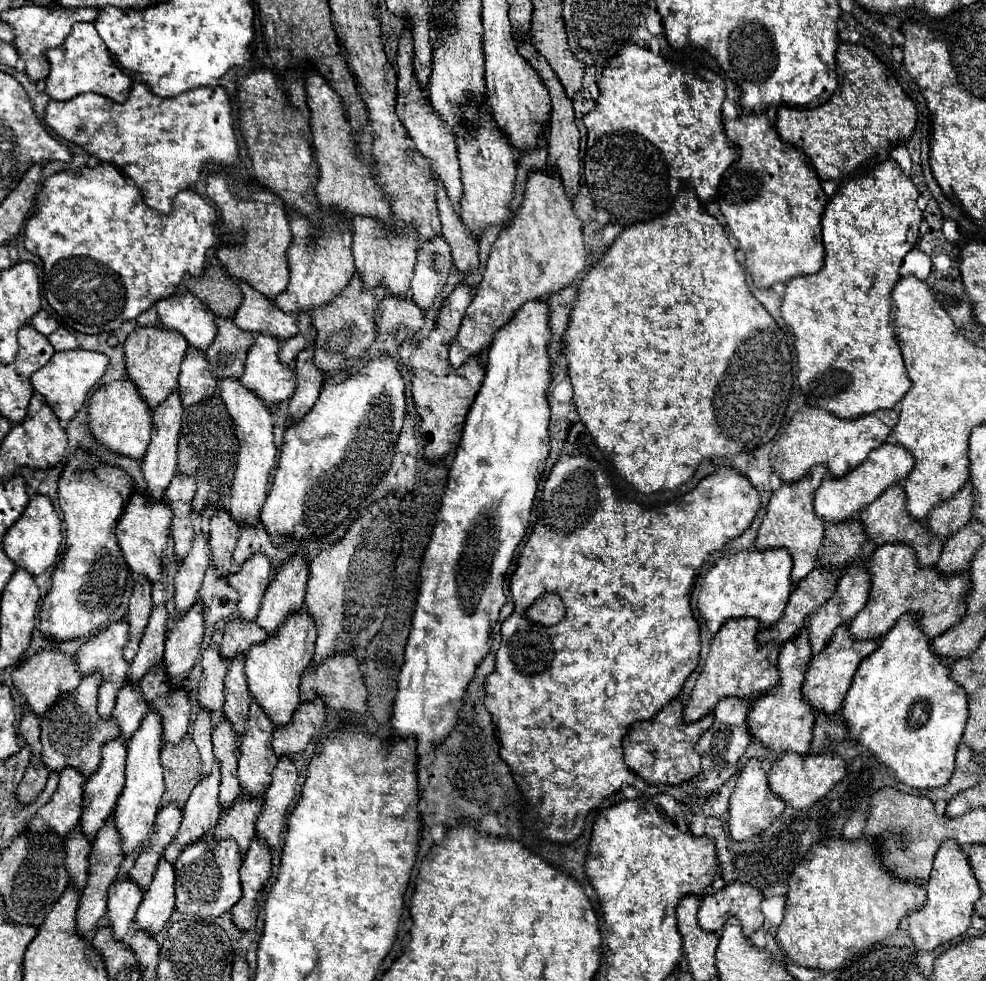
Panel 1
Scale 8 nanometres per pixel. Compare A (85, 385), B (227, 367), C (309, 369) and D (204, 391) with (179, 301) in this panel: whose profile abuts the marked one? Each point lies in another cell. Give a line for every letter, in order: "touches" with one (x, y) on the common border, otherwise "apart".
A: apart
B: touches (215, 335)
C: apart
D: touches (195, 349)

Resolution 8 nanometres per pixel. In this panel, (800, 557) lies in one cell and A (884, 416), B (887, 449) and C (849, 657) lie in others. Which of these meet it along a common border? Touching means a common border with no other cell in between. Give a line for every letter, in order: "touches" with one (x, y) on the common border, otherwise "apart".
A: touches (808, 471)
B: touches (813, 500)
C: apart

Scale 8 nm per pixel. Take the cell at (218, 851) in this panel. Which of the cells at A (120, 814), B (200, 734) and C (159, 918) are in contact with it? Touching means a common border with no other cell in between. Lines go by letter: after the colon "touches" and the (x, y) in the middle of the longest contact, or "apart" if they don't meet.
A: apart
B: apart
C: touches (174, 886)

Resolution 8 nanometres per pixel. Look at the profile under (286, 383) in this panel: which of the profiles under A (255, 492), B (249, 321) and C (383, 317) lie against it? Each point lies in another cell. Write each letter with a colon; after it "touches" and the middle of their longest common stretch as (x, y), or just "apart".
A: touches (255, 393)
B: touches (270, 335)
C: apart

